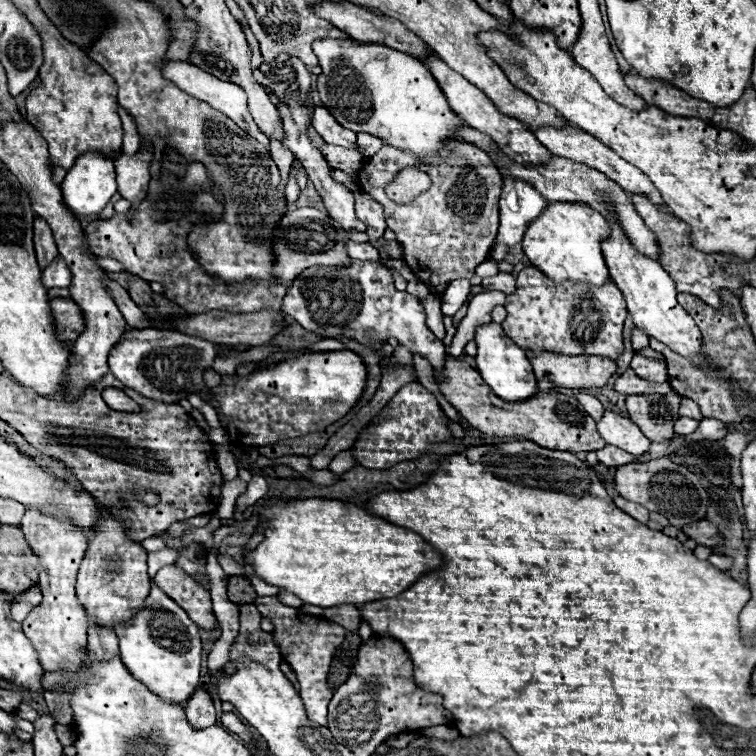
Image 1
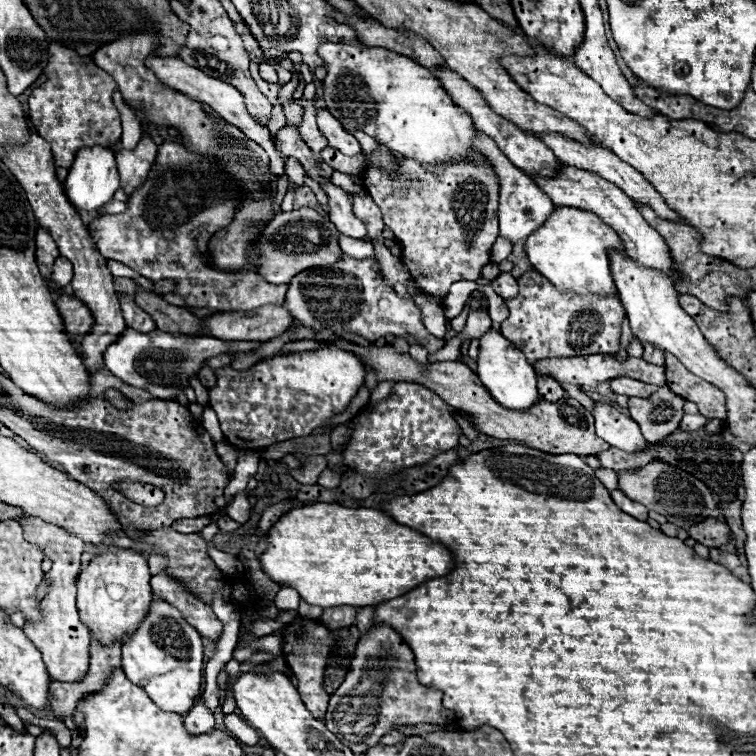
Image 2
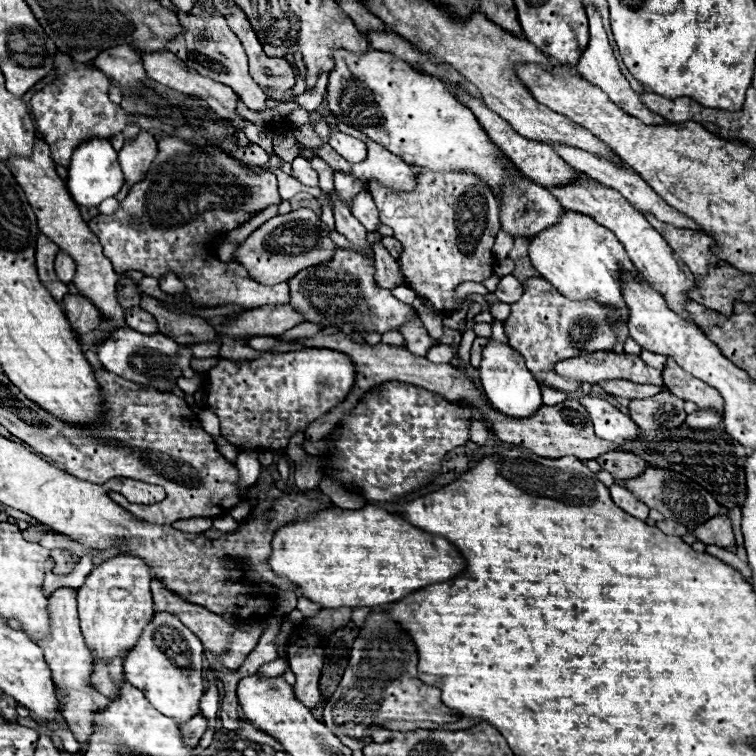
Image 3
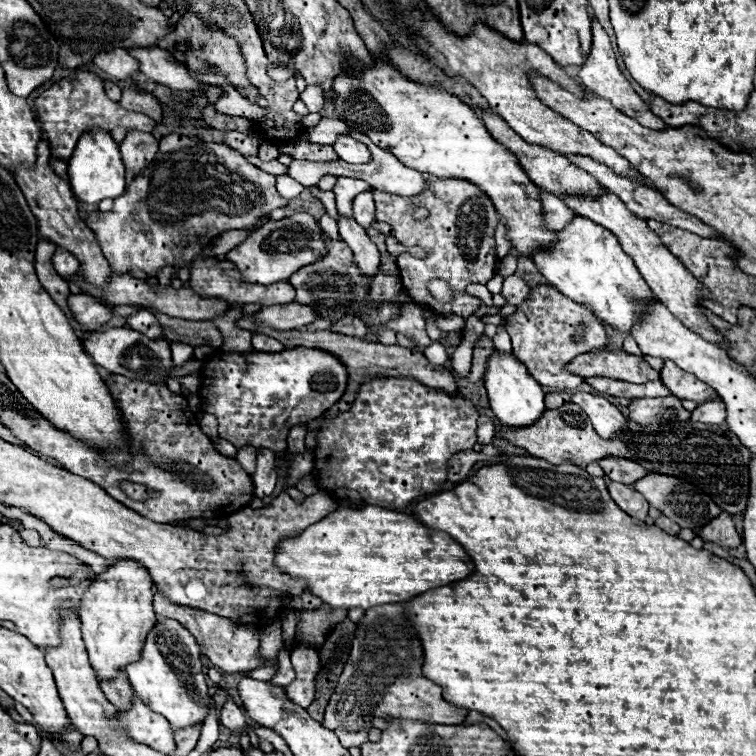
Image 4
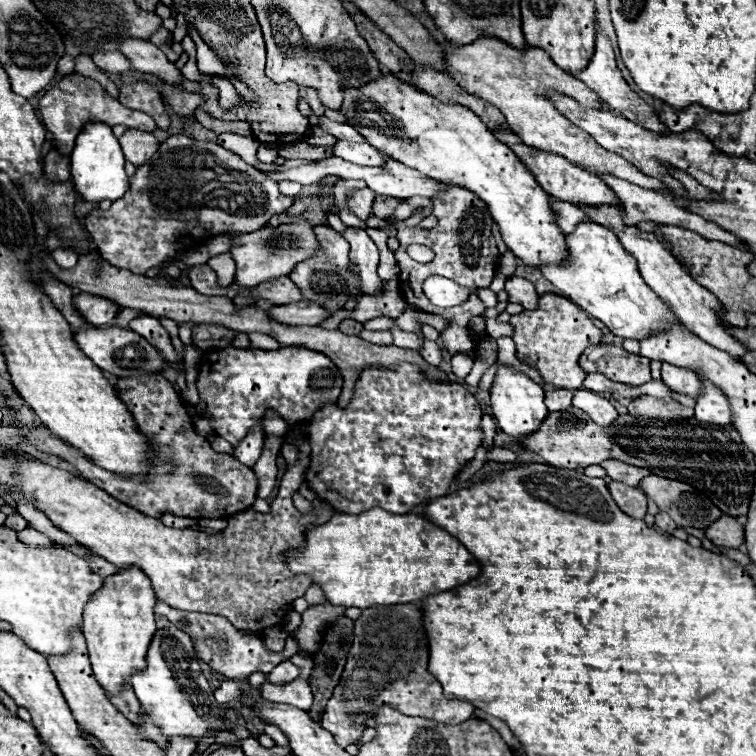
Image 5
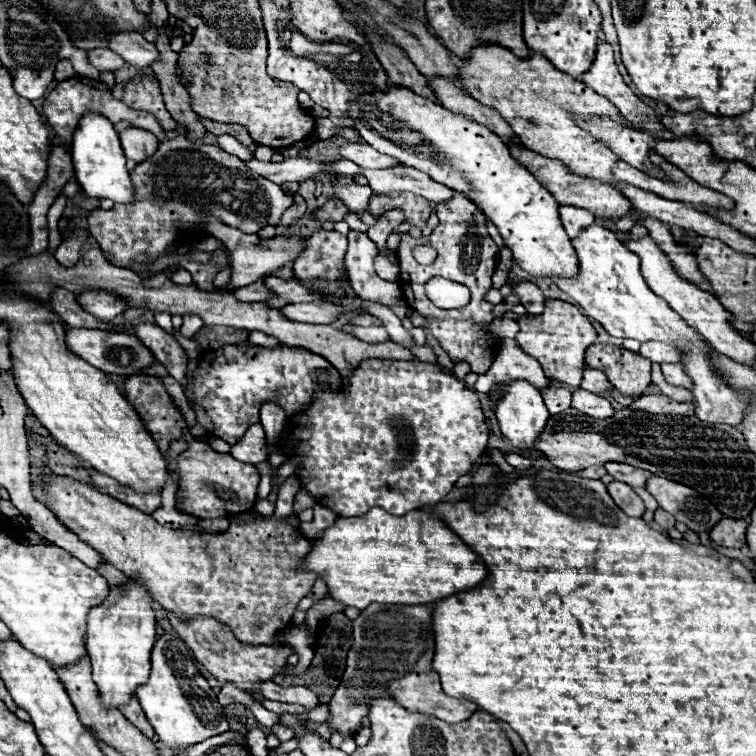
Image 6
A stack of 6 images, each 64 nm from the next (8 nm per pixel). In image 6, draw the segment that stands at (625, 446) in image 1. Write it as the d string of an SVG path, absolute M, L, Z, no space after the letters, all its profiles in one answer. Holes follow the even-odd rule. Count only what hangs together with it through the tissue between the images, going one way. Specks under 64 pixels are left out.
M582 388L572 390L572 408L580 410L592 418L608 418L614 414L614 408L610 406L610 402L606 398L602 398L600 394L586 392Z

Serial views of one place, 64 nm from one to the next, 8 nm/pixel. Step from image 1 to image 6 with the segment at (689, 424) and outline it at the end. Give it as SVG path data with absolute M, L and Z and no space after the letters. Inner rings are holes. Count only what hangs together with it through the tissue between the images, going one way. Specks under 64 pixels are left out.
M596 224L582 230L580 236L572 240L572 244L578 252L580 272L570 280L554 278L554 284L572 296L576 304L580 304L582 312L600 322L610 336L632 338L638 342L658 340L682 350L682 366L692 380L696 416L704 422L740 426L744 412L754 402L754 398L748 394L738 394L722 380L710 360L712 346L694 328L686 326L686 322L682 322L682 318L674 314L674 310L662 298L658 298L650 286L646 286L646 280L640 272L640 258L626 250L614 232Z

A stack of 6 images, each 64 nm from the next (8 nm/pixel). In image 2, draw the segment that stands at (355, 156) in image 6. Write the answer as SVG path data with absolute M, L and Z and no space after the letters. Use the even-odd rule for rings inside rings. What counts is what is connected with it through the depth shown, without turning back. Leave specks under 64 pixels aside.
M318 110L318 128L328 138L328 146L340 150L346 156L360 156L362 154L360 142L352 134L344 132L342 124L328 110Z

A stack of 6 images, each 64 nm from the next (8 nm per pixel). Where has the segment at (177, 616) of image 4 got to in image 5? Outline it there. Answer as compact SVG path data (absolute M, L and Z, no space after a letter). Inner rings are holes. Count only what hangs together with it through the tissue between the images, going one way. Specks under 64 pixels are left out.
M156 602L154 608L156 614L166 616L174 626L178 626L178 630L190 634L190 640L194 642L194 650L198 654L198 658L202 662L206 662L212 672L222 674L226 678L236 678L236 680L248 680L254 672L262 672L262 674L270 674L280 662L288 660L290 656L294 656L298 652L298 644L288 638L286 640L286 648L282 652L270 652L264 642L256 636L246 636L240 630L236 630L226 618L222 616L214 616L214 614L200 614L200 612L182 612L182 610L174 610L170 606L166 606L164 602Z

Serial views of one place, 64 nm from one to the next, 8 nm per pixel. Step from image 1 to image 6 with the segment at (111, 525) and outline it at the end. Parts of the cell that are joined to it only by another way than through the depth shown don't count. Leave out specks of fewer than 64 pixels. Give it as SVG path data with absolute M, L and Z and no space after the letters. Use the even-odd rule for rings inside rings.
M130 580L126 586L110 588L102 606L88 612L86 648L92 660L92 676L102 698L102 706L120 708L136 694L136 688L146 684L150 676L150 650L156 642L156 620L152 610L152 598L148 590Z

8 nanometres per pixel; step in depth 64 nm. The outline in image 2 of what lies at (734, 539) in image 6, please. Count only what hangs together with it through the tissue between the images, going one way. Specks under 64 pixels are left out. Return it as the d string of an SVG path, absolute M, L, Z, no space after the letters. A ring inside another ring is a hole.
M708 518L708 520L692 526L688 532L690 532L690 538L694 538L696 542L700 542L708 548L720 548L730 542L730 528L716 518Z

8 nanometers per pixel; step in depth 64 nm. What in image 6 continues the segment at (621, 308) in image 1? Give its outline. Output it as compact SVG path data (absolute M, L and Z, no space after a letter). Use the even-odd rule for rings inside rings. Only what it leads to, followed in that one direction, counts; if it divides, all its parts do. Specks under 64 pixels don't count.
M546 300L542 314L538 316L528 314L522 320L518 320L518 324L520 332L516 336L516 342L526 354L534 356L542 364L544 374L548 378L558 378L560 384L570 386L570 390L578 388L582 380L582 356L588 346L596 344L598 338L588 318L580 314L580 308L562 300Z

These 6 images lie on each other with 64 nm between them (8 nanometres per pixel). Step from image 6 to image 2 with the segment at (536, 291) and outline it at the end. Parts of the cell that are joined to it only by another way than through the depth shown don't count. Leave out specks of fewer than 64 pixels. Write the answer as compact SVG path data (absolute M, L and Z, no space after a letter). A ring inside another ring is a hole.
M504 272L500 274L498 278L492 280L492 288L496 290L498 296L502 296L504 300L510 300L510 298L516 298L518 296L518 282L512 274Z

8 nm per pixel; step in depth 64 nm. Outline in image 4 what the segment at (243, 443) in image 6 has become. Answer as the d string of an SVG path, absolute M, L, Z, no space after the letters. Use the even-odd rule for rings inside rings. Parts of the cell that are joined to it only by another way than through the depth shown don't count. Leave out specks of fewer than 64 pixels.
M242 446L242 448L238 448L236 460L238 460L238 464L242 464L242 468L248 474L254 474L254 470L256 470L256 456L258 456L258 448L256 446Z

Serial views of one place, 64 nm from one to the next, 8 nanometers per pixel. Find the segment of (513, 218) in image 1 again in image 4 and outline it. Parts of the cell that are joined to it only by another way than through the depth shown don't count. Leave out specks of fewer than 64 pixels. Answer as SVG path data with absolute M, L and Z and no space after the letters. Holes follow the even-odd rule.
M542 192L542 206L546 214L546 226L550 230L564 230L574 220L574 210L570 210L558 196Z

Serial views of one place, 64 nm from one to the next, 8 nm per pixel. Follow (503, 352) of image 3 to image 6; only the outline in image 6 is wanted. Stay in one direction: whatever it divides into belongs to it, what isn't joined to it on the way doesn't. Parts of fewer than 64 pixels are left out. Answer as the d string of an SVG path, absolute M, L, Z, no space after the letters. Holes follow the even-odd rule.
M510 380L510 382L504 382L504 386L506 386L506 392L504 392L502 400L498 400L498 408L496 408L496 418L498 418L502 434L510 440L510 444L514 448L522 450L524 454L542 456L542 452L538 452L534 442L542 436L550 414L548 414L544 402L542 402L538 388L534 388L526 380Z

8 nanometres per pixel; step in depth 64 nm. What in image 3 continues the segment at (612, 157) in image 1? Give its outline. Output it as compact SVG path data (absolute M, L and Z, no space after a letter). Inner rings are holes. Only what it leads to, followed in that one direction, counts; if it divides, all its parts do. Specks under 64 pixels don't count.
M552 144L552 146L554 146L554 150L556 150L572 168L576 168L576 170L588 174L590 178L602 182L604 186L610 186L612 190L618 190L638 212L642 212L642 214L654 214L660 222L668 222L668 224L678 226L678 228L688 228L688 230L698 230L698 232L702 232L702 228L700 228L692 218L688 218L688 216L684 216L682 212L678 212L678 210L674 210L672 206L668 206L634 170L630 170L630 168L616 168L616 166L614 166L612 162L608 162L606 158L598 158L598 156L594 156L594 154L590 154L590 152L584 152L584 150L578 150L578 148L560 146L560 144Z

